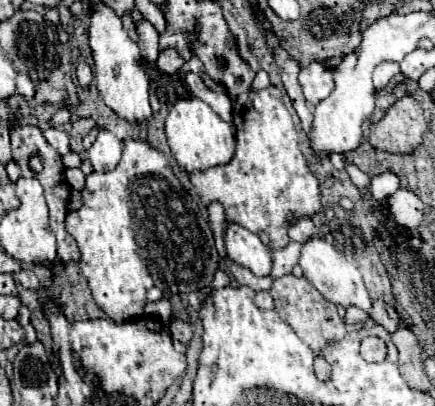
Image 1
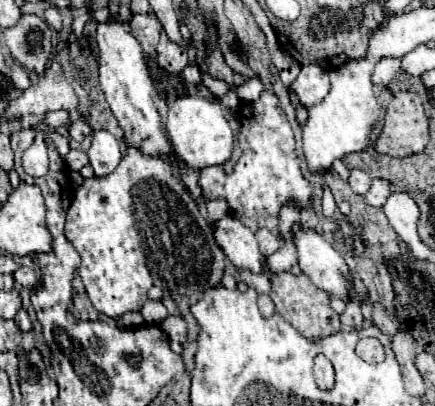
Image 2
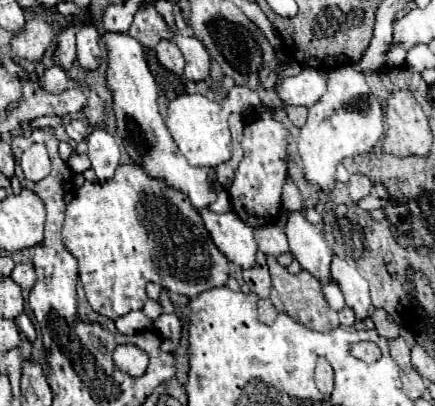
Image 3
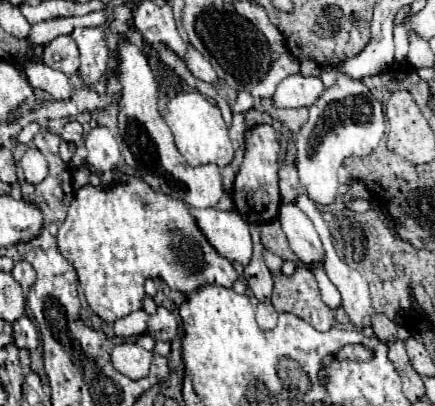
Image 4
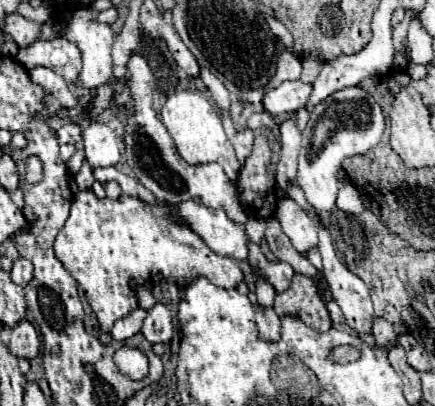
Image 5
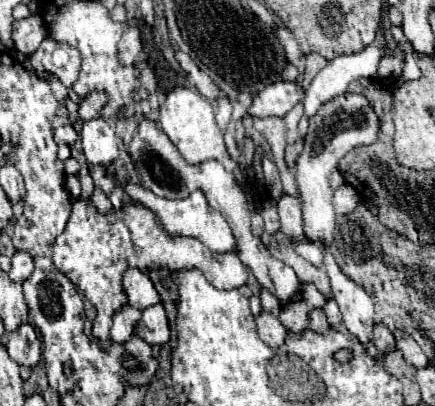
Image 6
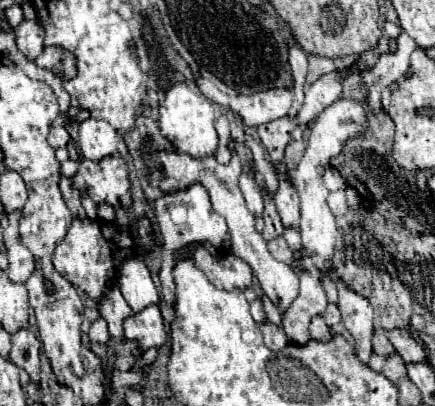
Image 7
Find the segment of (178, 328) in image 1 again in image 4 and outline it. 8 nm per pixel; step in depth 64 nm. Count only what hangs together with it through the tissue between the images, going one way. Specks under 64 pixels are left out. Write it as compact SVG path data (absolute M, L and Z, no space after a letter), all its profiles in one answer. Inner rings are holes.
M158 306L156 314L152 314L150 320L148 320L148 330L146 332L154 340L166 340L166 342L170 342L176 336L176 332L178 332L178 322L172 316L172 312L168 312L166 308Z

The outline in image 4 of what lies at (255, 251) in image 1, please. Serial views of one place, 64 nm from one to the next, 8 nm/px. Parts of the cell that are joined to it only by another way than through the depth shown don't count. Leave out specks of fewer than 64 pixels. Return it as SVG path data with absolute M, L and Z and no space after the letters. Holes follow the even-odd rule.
M190 208L200 232L210 246L224 258L240 264L248 264L252 258L252 240L248 222L238 212L224 212L218 208Z

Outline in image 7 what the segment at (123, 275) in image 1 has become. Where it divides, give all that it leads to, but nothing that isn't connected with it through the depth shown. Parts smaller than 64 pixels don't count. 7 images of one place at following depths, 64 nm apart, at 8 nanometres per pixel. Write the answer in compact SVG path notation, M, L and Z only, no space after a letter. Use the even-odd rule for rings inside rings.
M74 218L66 238L56 246L52 262L54 262L54 268L66 280L70 280L74 286L84 290L92 300L100 300L110 278L116 276L118 266L124 262L124 258L132 256L132 244L136 248L144 248L144 250L152 248L150 222L146 218L142 218L138 222L138 230L136 230L134 236L122 234L122 230L114 224L106 224L106 222L100 222L100 220L88 220L88 218L86 220ZM192 244L194 246L194 260L196 266L200 270L204 270L204 274L212 280L212 284L216 288L224 288L224 290L234 290L234 288L248 288L252 284L252 268L240 260L234 254L224 254L220 258L210 256L208 252L204 252L204 248L200 248L200 244ZM98 318L96 322L92 322L92 326L88 330L88 338L90 338L90 342L98 342L98 344L106 344L110 340L108 326L106 326L104 318Z

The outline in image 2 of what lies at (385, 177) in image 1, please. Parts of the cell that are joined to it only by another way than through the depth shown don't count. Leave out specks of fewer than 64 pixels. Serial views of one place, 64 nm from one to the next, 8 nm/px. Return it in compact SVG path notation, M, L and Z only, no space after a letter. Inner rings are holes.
M376 178L376 180L372 180L372 188L368 190L368 194L364 198L366 198L368 206L384 206L384 202L388 200L390 194L392 194L390 184L386 180Z

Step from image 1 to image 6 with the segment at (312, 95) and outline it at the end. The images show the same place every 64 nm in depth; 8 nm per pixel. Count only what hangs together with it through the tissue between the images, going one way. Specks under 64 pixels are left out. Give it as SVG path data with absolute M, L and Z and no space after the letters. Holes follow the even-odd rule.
M294 82L270 84L260 94L254 96L248 114L252 118L268 118L268 116L286 116L292 106L302 100L302 94L296 90Z

